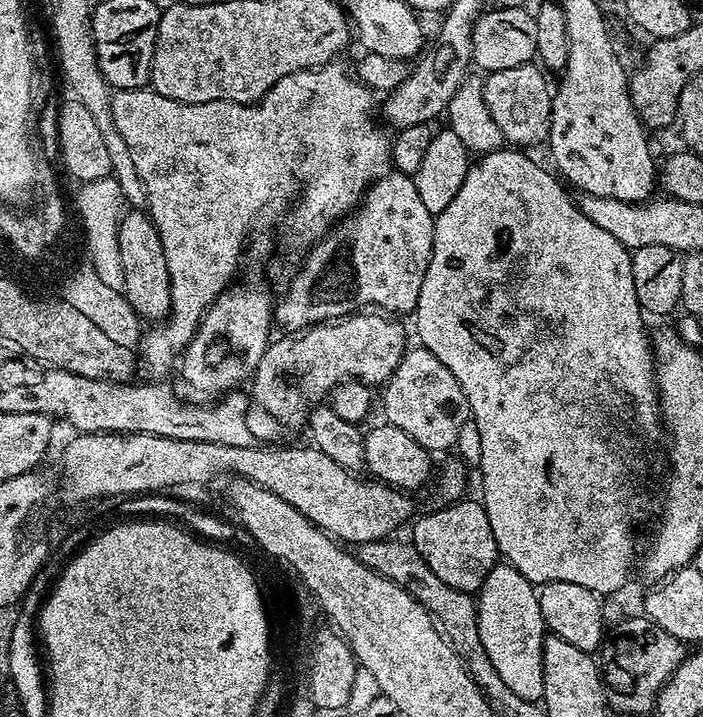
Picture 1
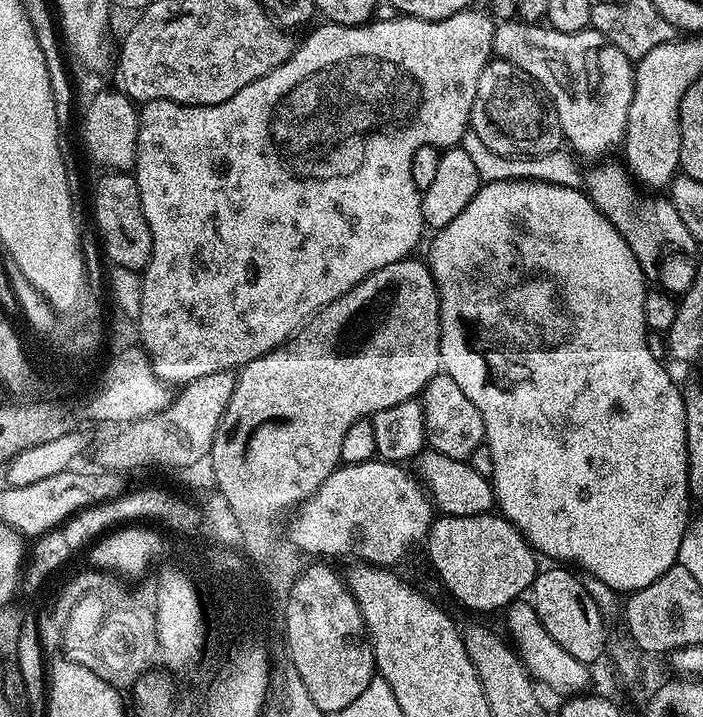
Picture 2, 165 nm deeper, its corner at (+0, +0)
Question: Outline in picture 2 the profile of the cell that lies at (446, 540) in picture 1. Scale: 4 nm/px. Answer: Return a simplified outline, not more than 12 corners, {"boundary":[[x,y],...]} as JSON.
{"boundary":[[499,514],[437,515],[428,560],[472,612],[521,599],[538,571]]}

